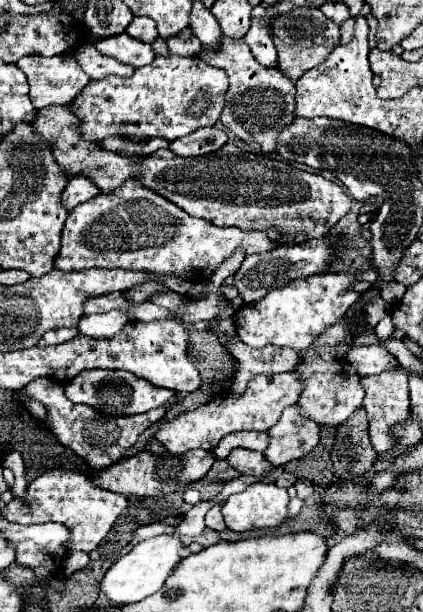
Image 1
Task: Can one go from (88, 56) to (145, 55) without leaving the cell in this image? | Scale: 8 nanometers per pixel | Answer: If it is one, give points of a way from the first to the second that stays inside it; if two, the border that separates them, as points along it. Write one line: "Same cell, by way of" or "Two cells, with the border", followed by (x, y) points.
Two cells, with the border (91, 41), (100, 53), (109, 55), (136, 69)

